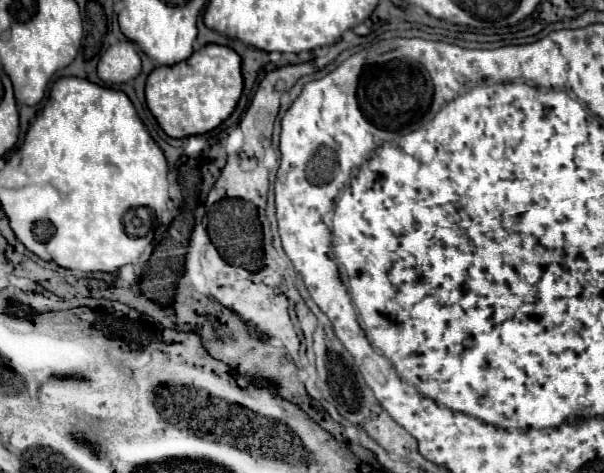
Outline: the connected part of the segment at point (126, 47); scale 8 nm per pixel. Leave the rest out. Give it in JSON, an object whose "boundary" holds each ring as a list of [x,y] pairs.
{"boundary":[[[117,42],[105,50],[99,60],[97,76],[103,82],[121,84],[133,80],[141,72],[141,58],[133,46],[133,42]]]}

